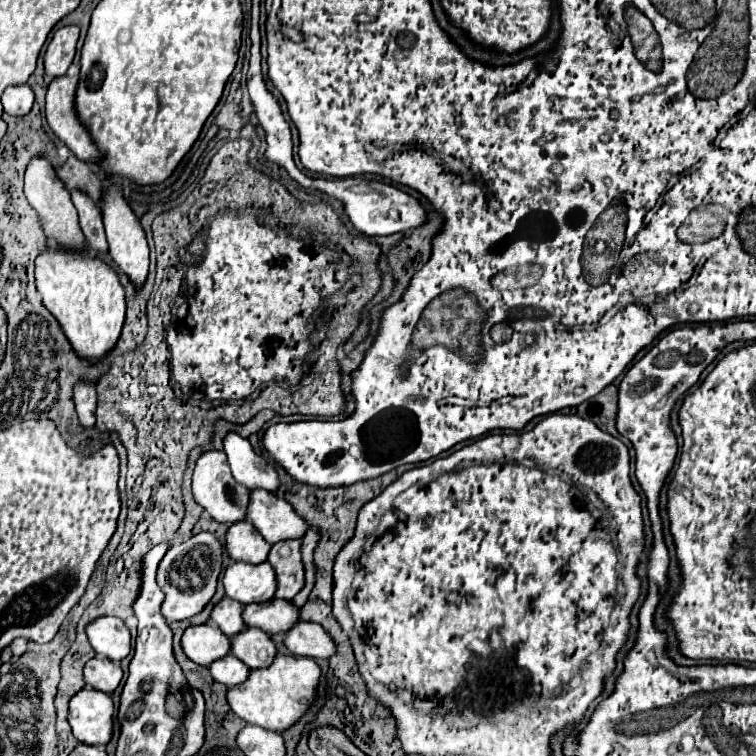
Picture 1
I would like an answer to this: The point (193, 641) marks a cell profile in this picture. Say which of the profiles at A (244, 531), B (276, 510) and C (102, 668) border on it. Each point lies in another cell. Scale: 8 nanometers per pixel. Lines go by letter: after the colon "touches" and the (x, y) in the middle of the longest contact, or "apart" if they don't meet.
A: apart
B: apart
C: apart

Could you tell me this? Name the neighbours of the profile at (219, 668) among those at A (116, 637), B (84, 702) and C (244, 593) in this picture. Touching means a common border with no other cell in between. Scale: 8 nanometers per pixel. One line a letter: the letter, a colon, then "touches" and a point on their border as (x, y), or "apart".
A: apart
B: apart
C: apart

